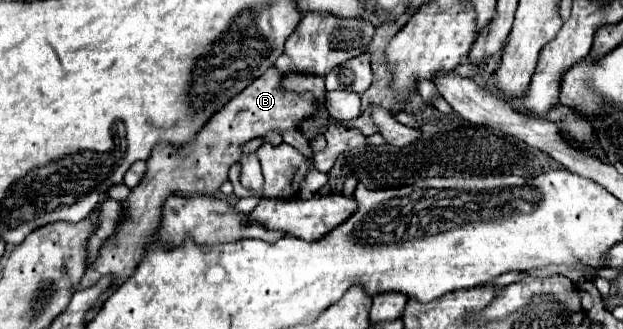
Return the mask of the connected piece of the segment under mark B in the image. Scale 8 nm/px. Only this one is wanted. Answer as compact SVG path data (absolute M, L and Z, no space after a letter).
M269 67L265 75L257 77L241 95L233 97L213 119L201 127L197 139L185 147L185 151L173 151L169 143L159 143L153 149L153 155L147 159L147 173L145 179L131 191L131 195L123 201L125 209L129 211L129 219L125 219L125 227L121 227L121 235L113 239L113 243L104 243L98 257L81 277L81 283L73 289L91 287L103 275L117 275L121 283L129 279L135 267L141 263L145 255L145 243L153 239L153 231L157 231L157 219L161 219L161 203L169 195L175 193L201 193L213 195L223 181L227 181L229 167L239 163L243 145L255 137L265 137L269 131L291 131L299 129L305 121L305 115L313 115L313 99L309 95L293 95L293 91L285 91L281 87L281 71L277 67Z

